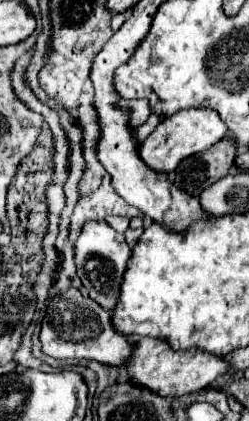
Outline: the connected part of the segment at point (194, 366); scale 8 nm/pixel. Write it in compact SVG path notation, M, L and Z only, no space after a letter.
M134 337L132 341L134 341L134 353L126 365L130 379L164 397L180 397L180 395L204 389L212 381L220 379L222 375L230 371L230 363L224 357L196 349L196 347L172 349L168 341L152 339L152 337L140 337L140 339Z

